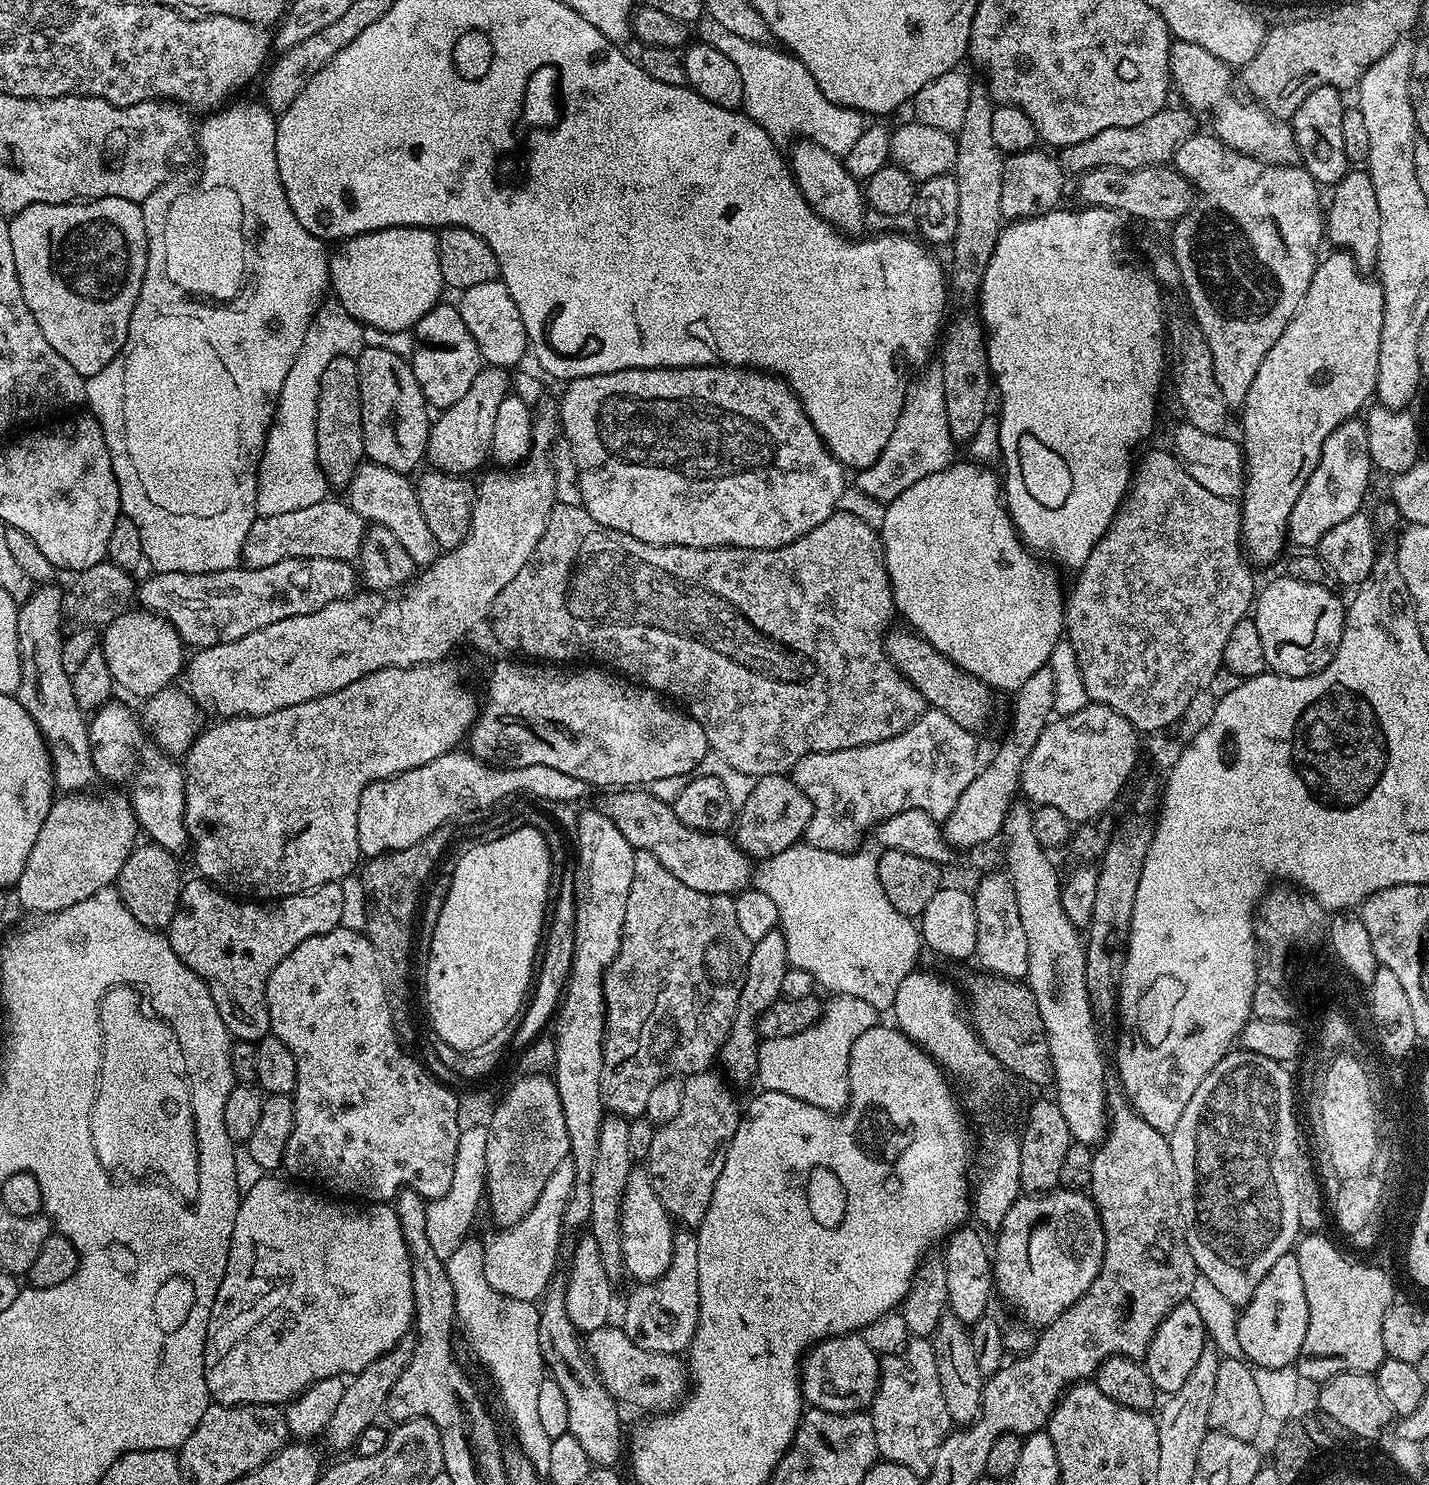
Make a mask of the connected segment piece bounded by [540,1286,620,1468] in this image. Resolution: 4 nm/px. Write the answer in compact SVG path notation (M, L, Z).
M549 1287L543 1297L540 1308L540 1342L545 1365L550 1369L550 1379L558 1386L558 1390L562 1390L568 1415L567 1432L578 1438L579 1445L582 1450L586 1450L586 1458L590 1458L592 1465L612 1468L620 1456L620 1412L616 1409L619 1408L618 1402L596 1375L596 1369L585 1353L585 1345L578 1330L570 1322L563 1287Z

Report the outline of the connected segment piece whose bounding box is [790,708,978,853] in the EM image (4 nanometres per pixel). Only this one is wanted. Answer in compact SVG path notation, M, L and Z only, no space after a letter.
M928 708L905 732L886 742L804 756L790 773L790 779L812 803L812 821L804 831L803 839L811 848L849 853L857 851L863 845L860 843L864 840L864 832L871 833L884 820L906 810L922 810L937 822L946 821L962 792L978 773L976 740L973 733L958 726L958 722L954 722L954 718L950 718L947 712Z

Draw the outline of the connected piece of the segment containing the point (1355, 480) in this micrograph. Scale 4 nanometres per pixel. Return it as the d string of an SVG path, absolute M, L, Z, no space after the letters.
M1353 418L1342 423L1326 438L1318 466L1314 474L1302 486L1298 502L1290 512L1288 519L1288 540L1296 543L1300 550L1308 550L1319 545L1326 530L1334 530L1338 522L1346 522L1351 516L1361 511L1360 503L1364 500L1364 491L1368 488L1368 479L1374 475L1370 458L1370 438L1368 425L1363 419Z

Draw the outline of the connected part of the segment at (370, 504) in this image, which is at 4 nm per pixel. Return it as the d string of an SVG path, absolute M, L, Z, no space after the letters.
M371 462L361 464L360 469L356 471L352 483L348 485L346 494L352 498L350 505L365 522L371 521L372 524L381 524L390 529L393 534L398 534L398 542L402 542L402 546L406 550L406 554L410 554L410 558L418 566L427 566L434 564L437 557L441 555L442 549L437 544L434 534L430 532L430 526L426 522L426 518L422 512L422 506L416 497L416 490L413 481L409 479L403 472L395 472L389 468L383 468Z

